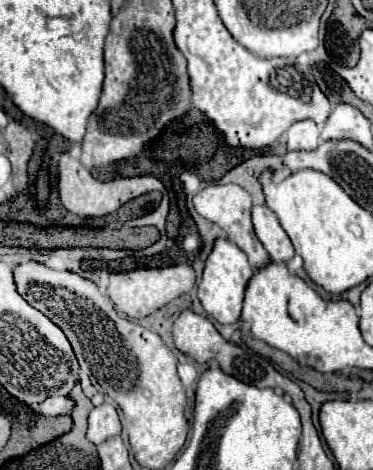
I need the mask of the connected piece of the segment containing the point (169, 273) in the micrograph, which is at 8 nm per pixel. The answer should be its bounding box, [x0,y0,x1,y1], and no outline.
[108,265,196,319]

